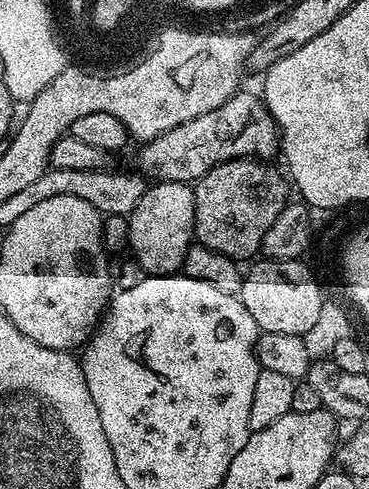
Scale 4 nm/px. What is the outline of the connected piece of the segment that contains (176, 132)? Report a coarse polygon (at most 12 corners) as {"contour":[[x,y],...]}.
{"contour":[[237,93],[138,149],[138,174],[194,185],[234,159],[270,160],[277,128]]}

